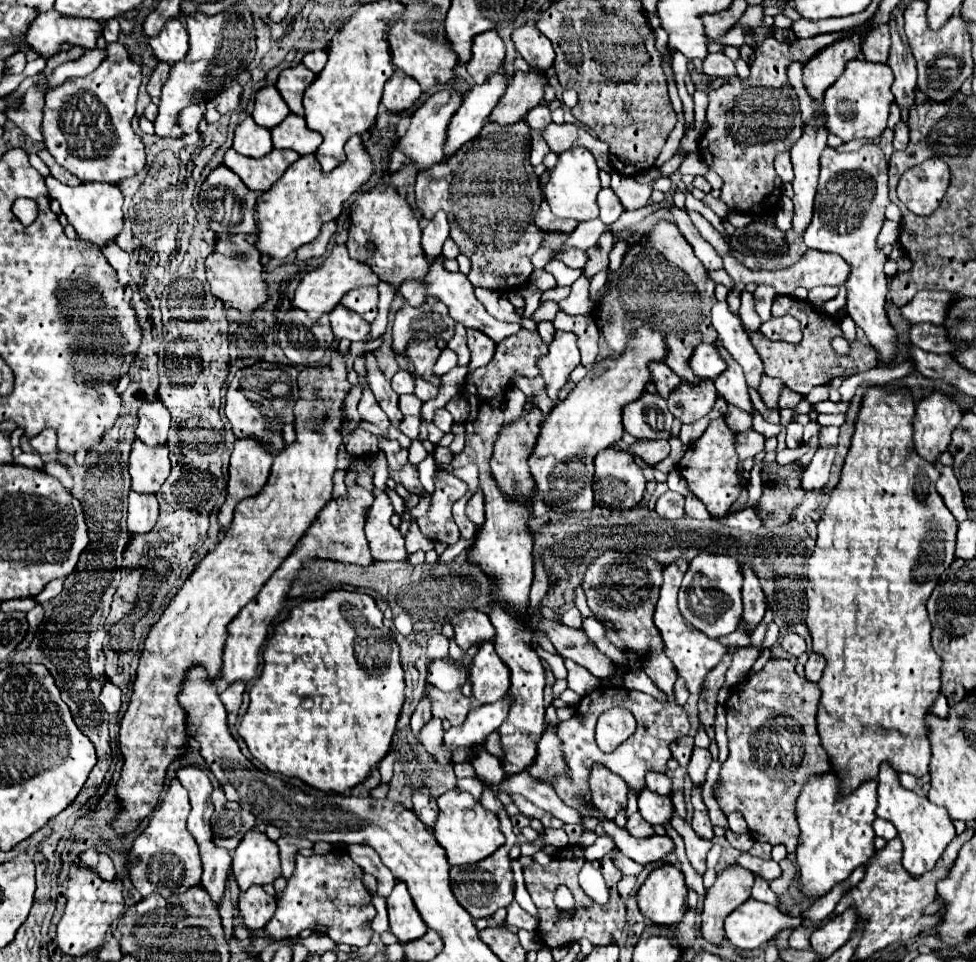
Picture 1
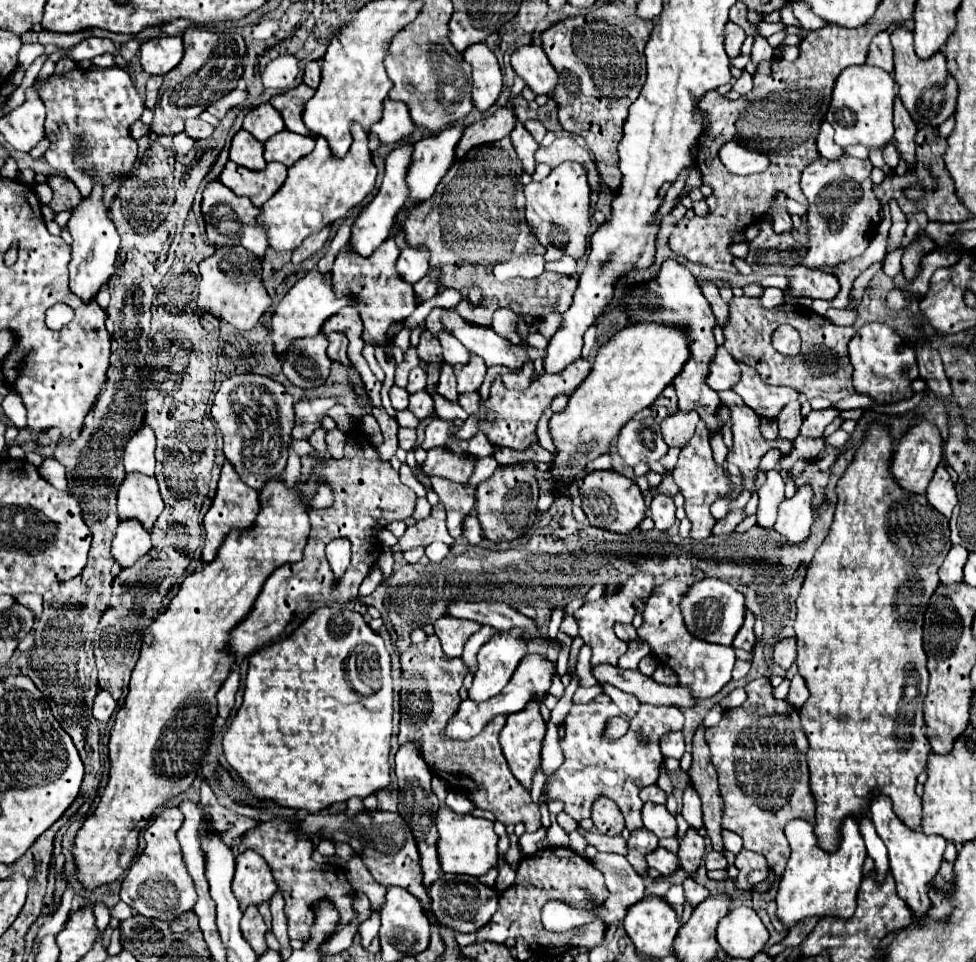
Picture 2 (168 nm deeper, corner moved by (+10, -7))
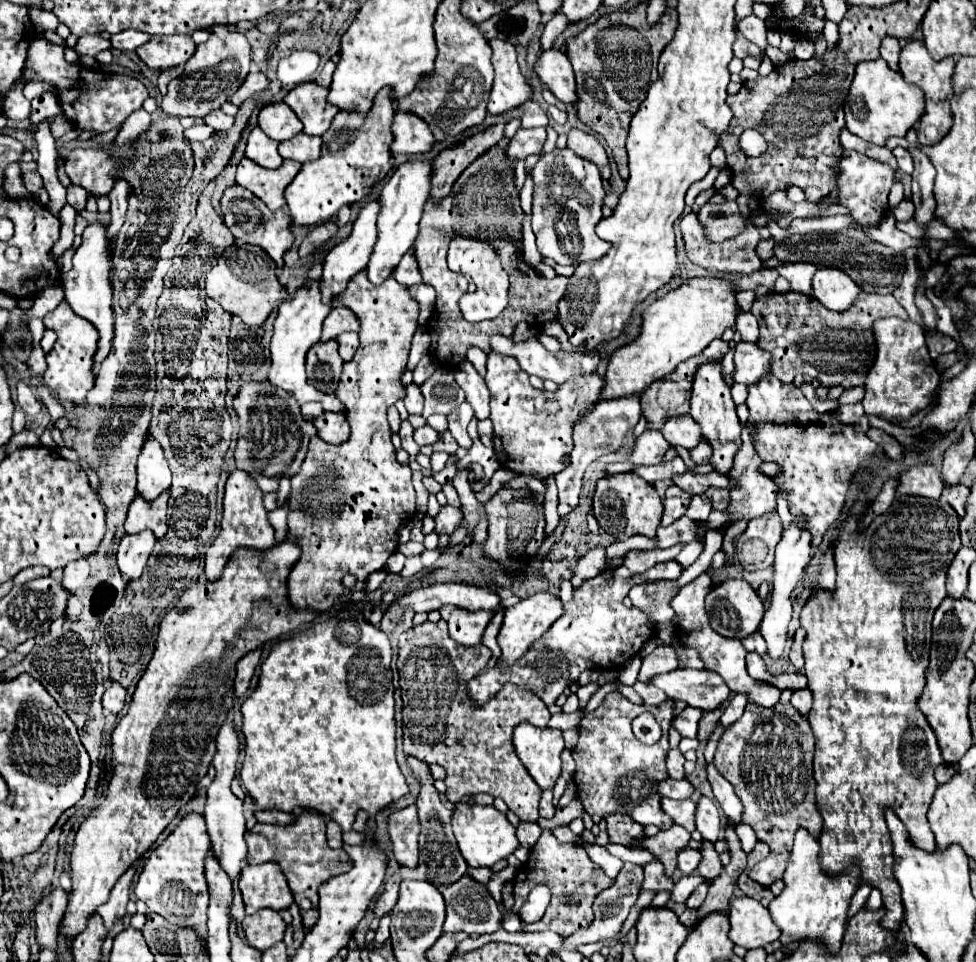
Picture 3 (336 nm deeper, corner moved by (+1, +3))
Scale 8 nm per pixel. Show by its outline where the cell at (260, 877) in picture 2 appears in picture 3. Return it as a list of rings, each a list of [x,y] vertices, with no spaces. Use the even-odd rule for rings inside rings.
[[[264,862],[264,864],[256,864],[256,866],[246,864],[240,874],[240,890],[242,890],[246,914],[254,914],[260,908],[272,908],[272,910],[288,908],[294,900],[290,894],[288,882],[284,878],[284,872],[280,870],[280,866],[276,862]]]

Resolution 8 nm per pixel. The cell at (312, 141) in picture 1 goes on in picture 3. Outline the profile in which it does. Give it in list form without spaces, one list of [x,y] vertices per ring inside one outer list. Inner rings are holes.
[[[300,132],[294,138],[280,142],[278,150],[280,150],[282,158],[308,162],[308,160],[316,160],[320,156],[320,144],[322,144],[320,136],[308,136],[304,132]]]

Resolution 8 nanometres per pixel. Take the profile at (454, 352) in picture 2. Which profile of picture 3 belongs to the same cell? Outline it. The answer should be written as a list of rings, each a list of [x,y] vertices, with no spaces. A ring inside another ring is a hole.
[[[468,346],[466,350],[466,358],[476,366],[476,370],[484,376],[484,370],[486,370],[486,354],[482,350],[478,350],[476,346]]]

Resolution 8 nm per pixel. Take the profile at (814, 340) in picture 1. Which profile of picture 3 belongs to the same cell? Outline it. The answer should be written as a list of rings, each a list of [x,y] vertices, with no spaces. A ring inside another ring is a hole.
[[[770,292],[766,296],[756,296],[750,312],[760,324],[760,338],[756,344],[770,354],[770,370],[778,380],[794,382],[798,374],[808,374],[822,386],[842,386],[844,390],[862,386],[872,366],[876,354],[872,346],[872,322],[888,316],[908,318],[906,310],[892,294],[868,294],[868,298],[856,302],[848,310],[832,312],[806,294]]]

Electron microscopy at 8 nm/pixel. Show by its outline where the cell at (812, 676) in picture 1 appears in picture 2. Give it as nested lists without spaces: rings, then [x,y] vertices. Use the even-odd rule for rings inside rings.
[[[795,674],[795,676],[791,678],[791,688],[789,688],[789,694],[787,694],[785,700],[787,700],[795,710],[799,710],[799,708],[805,704],[807,696],[809,696],[809,690],[807,690],[807,686],[805,686],[805,680],[803,680],[799,674]]]

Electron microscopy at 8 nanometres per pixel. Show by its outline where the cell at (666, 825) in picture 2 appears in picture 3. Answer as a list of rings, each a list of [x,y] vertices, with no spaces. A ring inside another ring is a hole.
[[[662,798],[662,810],[674,820],[674,824],[684,826],[686,830],[694,830],[694,810],[696,804],[692,800],[670,800]]]

